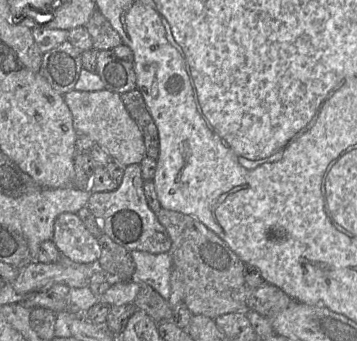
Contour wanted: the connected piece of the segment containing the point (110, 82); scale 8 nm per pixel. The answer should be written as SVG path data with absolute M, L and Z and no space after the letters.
M125 44L100 50L97 58L97 74L102 79L105 89L119 95L136 89L132 50Z

